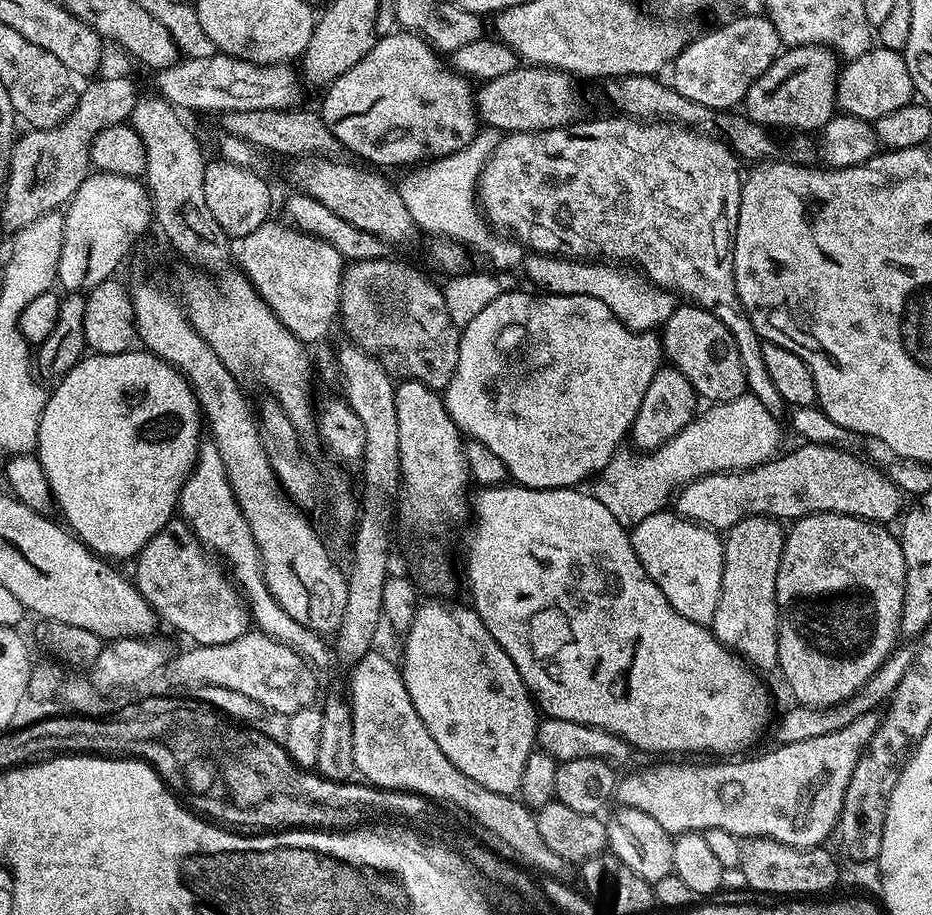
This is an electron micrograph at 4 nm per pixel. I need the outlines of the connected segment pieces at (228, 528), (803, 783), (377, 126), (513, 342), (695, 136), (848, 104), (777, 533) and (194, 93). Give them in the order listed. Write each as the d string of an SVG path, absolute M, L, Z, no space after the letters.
M201 447L196 467L192 469L188 481L180 491L178 512L184 523L192 528L193 534L203 542L205 548L222 558L223 563L230 569L235 583L247 597L246 603L250 609L251 619L259 631L274 638L278 644L290 646L305 658L313 658L312 656L318 655L323 650L324 644L320 641L323 639L306 626L294 622L290 614L286 614L286 610L278 606L278 602L264 585L264 574L254 534L250 534L250 526L246 526L246 518L234 498L232 487L224 473L222 458L216 453L215 447Z
M871 711L862 714L862 718L854 718L854 722L850 722L850 726L845 726L843 730L834 730L834 734L781 744L773 747L773 752L764 752L753 760L736 758L740 760L712 762L716 764L656 764L653 768L640 768L617 783L614 796L617 801L620 799L623 807L637 808L642 810L642 814L650 814L650 818L654 818L662 830L673 834L702 834L707 828L718 827L737 838L766 836L795 848L818 848L831 832L833 835L837 831L842 798L850 782L850 774L854 774L860 753L867 749L878 725L880 716Z
M403 30L389 32L388 35L376 43L374 50L370 50L370 54L366 54L366 58L362 58L362 62L350 66L350 70L346 70L346 74L342 74L339 78L333 80L331 84L327 85L325 92L328 93L325 94L324 101L318 105L318 111L320 117L324 119L324 125L335 136L336 143L341 149L343 147L349 148L354 155L361 156L361 158L356 158L372 166L380 166L376 164L408 164L404 166L416 166L421 162L437 160L446 154L454 154L454 150L462 150L462 146L470 146L470 142L475 138L478 131L476 98L473 85L470 83L468 77L460 75L447 59L441 58L438 55L436 49L427 40L414 35L413 32L405 32Z
M504 292L493 295L490 306L475 316L460 334L458 346L458 366L452 372L447 388L443 389L444 405L450 418L459 426L465 437L482 442L506 466L509 477L515 483L526 488L571 488L583 485L583 480L595 477L610 462L616 449L625 443L632 431L632 423L636 421L638 410L642 406L642 398L646 398L654 374L662 366L662 340L655 331L635 332L626 327L606 306L606 302L598 302L598 298L589 296L553 296L539 294L531 296L528 292Z
M623 114L611 115L605 120L584 118L577 123L566 125L565 128L555 128L545 132L507 133L490 154L480 175L478 203L484 215L493 225L501 224L502 227L509 228L513 232L509 233L523 244L525 249L531 250L533 253L565 258L603 258L608 262L631 262L659 288L675 292L685 301L695 304L697 308L704 308L710 314L714 314L714 318L718 318L718 322L722 322L726 326L726 330L730 330L730 334L734 334L734 342L738 346L738 354L742 358L742 370L746 370L748 392L755 400L762 402L762 407L770 410L773 418L780 418L779 416L784 411L786 412L784 399L782 394L778 394L774 382L770 379L770 374L766 371L766 362L762 362L761 338L754 330L750 318L744 315L744 307L740 305L734 282L734 262L731 250L740 209L741 161L723 139L712 134L705 134L683 122L665 122L659 118L633 118Z
M873 46L868 53L849 59L844 65L839 69L836 82L836 107L843 115L874 122L882 118L882 114L902 110L902 106L913 103L914 89L903 52Z
M748 514L727 529L723 537L722 586L710 627L721 644L739 653L758 670L777 667L780 611L776 605L776 579L785 535L786 528L781 521L771 516Z
M217 54L210 58L181 59L174 66L159 69L155 73L159 95L176 105L177 109L193 108L196 112L233 112L234 110L278 110L290 108L297 103L300 96L301 77L292 69L291 63L255 64L249 60L240 60L237 56Z

